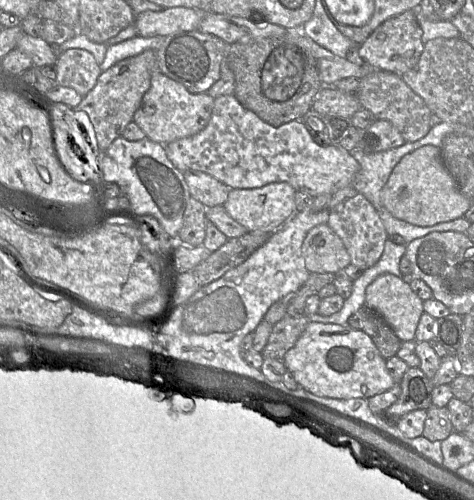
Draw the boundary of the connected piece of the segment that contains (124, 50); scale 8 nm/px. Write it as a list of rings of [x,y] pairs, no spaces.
[[[136,36],[107,48],[101,71],[106,71],[117,62],[138,55],[145,50],[156,51],[164,42],[165,36],[141,37]]]

